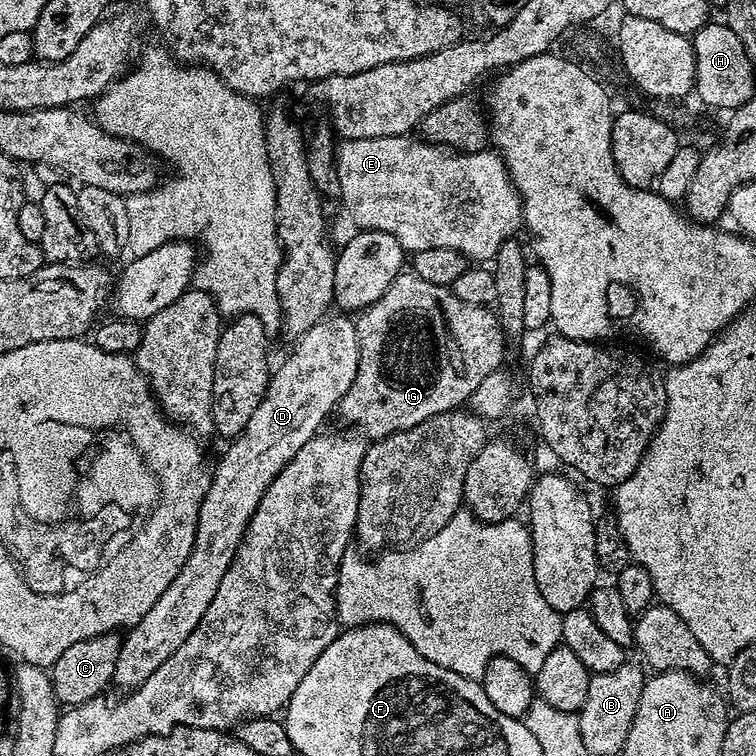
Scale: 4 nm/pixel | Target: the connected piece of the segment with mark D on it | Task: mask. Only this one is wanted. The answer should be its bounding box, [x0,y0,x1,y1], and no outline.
[115,314,360,690]

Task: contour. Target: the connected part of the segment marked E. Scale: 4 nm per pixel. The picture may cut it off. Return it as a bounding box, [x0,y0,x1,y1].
[336,134,524,262]

